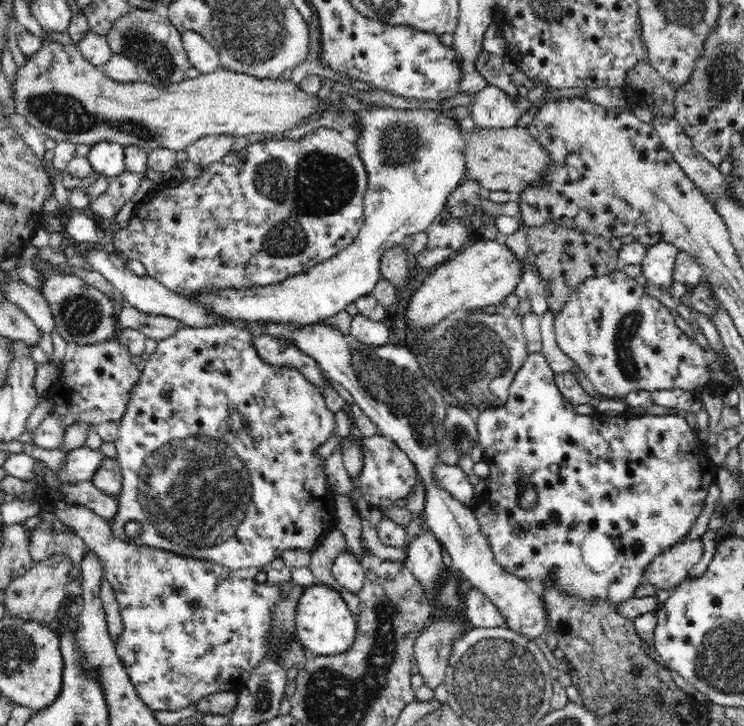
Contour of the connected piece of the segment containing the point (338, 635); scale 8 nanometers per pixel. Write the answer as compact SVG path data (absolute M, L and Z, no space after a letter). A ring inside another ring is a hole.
M316 583L304 590L297 604L294 624L297 638L304 650L310 650L320 657L343 654L351 648L356 639L355 615L350 612L342 595L325 584Z

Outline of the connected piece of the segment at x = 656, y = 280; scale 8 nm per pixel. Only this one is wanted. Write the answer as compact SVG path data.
M660 241L647 247L646 254L641 262L642 277L646 277L649 285L655 285L662 291L667 290L673 284L672 271L678 254L676 246Z

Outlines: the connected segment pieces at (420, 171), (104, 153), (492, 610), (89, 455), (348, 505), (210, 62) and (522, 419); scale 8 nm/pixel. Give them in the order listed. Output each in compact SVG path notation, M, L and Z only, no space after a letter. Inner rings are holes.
M343 106L346 114L351 114L355 122L359 122L359 137L355 138L355 146L368 172L368 188L363 198L364 225L356 238L324 262L312 266L305 274L288 278L281 284L260 286L250 289L229 288L224 291L194 292L188 300L193 304L204 306L208 312L225 322L244 321L288 323L291 325L315 325L344 310L357 298L372 295L376 284L382 278L381 258L386 250L398 247L405 237L425 232L426 228L443 212L445 204L455 189L460 185L460 179L465 176L465 140L460 133L460 125L453 117L436 113L436 109L369 106L357 107L357 111Z
M100 142L91 147L87 160L96 173L112 178L126 171L124 146L116 142Z
M476 587L464 595L464 619L470 625L480 628L506 626L505 617L500 609Z
M85 444L69 450L62 468L57 471L61 484L90 481L104 457L99 449L90 449Z
M336 495L335 500L335 528L346 537L348 550L362 558L362 525L360 515L354 501L348 496Z
M193 30L182 32L182 44L192 66L200 74L210 74L221 68L218 51L203 36Z
M541 352L528 354L524 364L520 367L520 370L516 371L515 377L509 384L508 392L508 402L497 406L495 409L484 409L482 413L475 414L477 430L479 432L479 444L483 448L483 460L488 464L490 469L490 474L487 477L489 484L486 492L488 502L492 504L492 514L494 514L494 518L484 518L482 516L478 516L478 521L480 521L480 532L484 533L484 537L488 540L488 545L490 545L490 549L492 549L492 554L494 555L496 562L500 563L500 565L506 569L506 572L511 575L524 580L534 580L535 578L539 578L542 580L543 584L547 585L550 583L553 588L560 589L560 592L564 593L564 596L580 597L580 600L584 601L608 601L608 603L612 603L615 608L616 605L619 605L619 602L627 601L629 598L634 597L636 588L638 588L638 586L640 586L640 582L643 581L644 569L646 569L647 566L659 556L659 554L662 554L666 549L669 549L676 543L680 543L686 534L688 534L688 531L692 528L694 521L698 518L700 511L704 508L704 500L706 500L706 494L708 494L709 491L708 488L712 486L712 483L716 482L716 472L718 467L709 457L706 449L706 443L703 443L700 438L696 439L694 432L690 429L689 423L681 415L628 415L628 420L626 420L626 414L619 414L614 417L610 417L610 420L606 420L606 422L602 422L600 418L591 418L591 415L580 415L574 412L574 405L571 402L568 402L568 399L564 398L564 395L558 390L555 381L555 372L550 368L548 361L544 358L544 355ZM520 476L524 476L533 486L535 486L535 489L537 490L537 502L533 504L533 507L519 506L519 502L516 501L518 498L518 479Z

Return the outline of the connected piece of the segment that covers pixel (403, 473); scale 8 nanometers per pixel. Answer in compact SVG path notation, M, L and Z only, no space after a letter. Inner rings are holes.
M377 433L361 440L364 464L361 473L352 478L354 486L362 492L364 500L371 504L370 508L392 506L395 500L406 498L410 488L418 481L417 470L407 454L396 446L396 443L384 434Z

